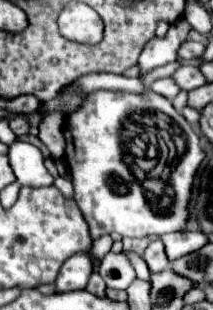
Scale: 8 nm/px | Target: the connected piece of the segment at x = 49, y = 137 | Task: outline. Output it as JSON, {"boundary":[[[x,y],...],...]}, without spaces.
{"boundary":[[[46,111],[42,113],[40,121],[40,141],[48,147],[52,159],[62,159],[64,157],[64,137],[62,137],[62,123],[66,121],[62,111]]]}

